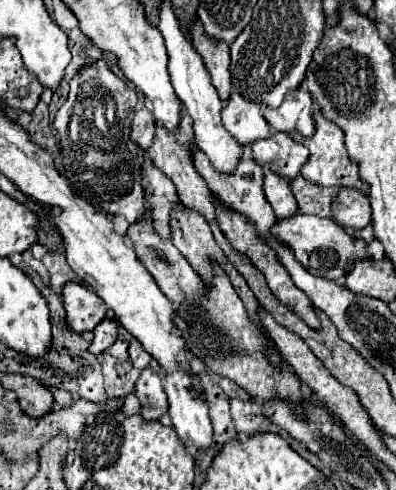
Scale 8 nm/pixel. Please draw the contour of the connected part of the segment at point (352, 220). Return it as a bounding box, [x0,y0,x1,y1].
[332,188,370,228]

